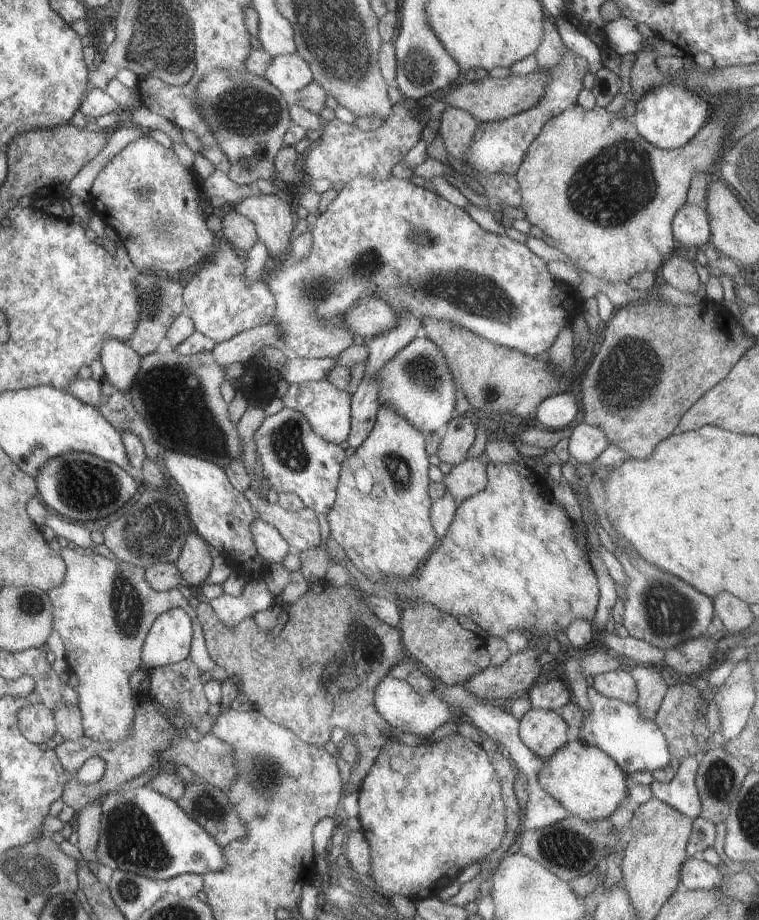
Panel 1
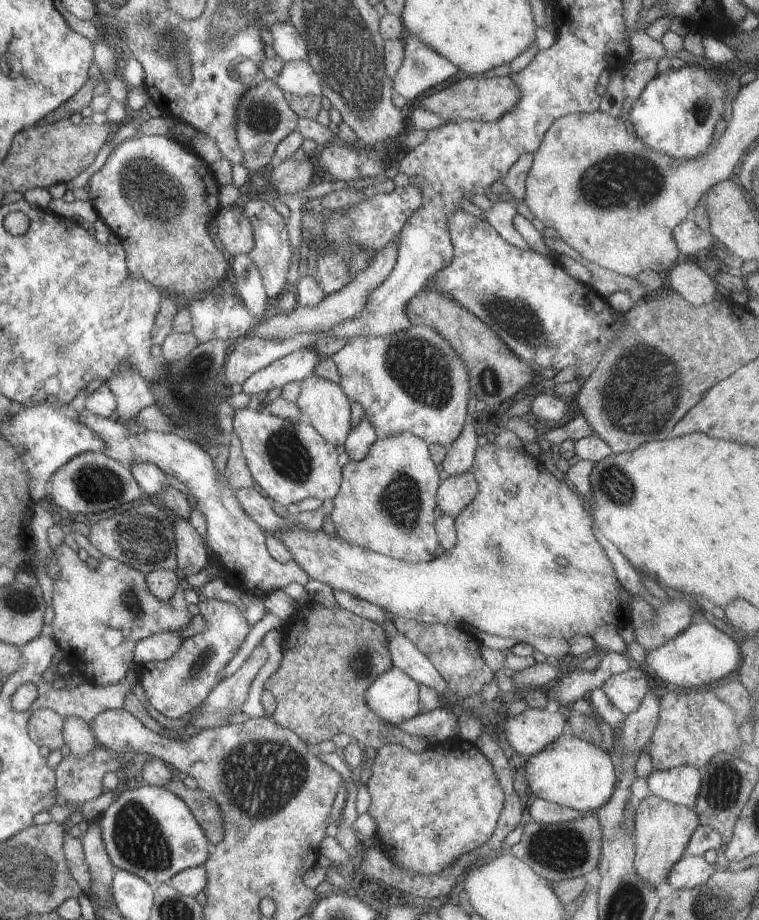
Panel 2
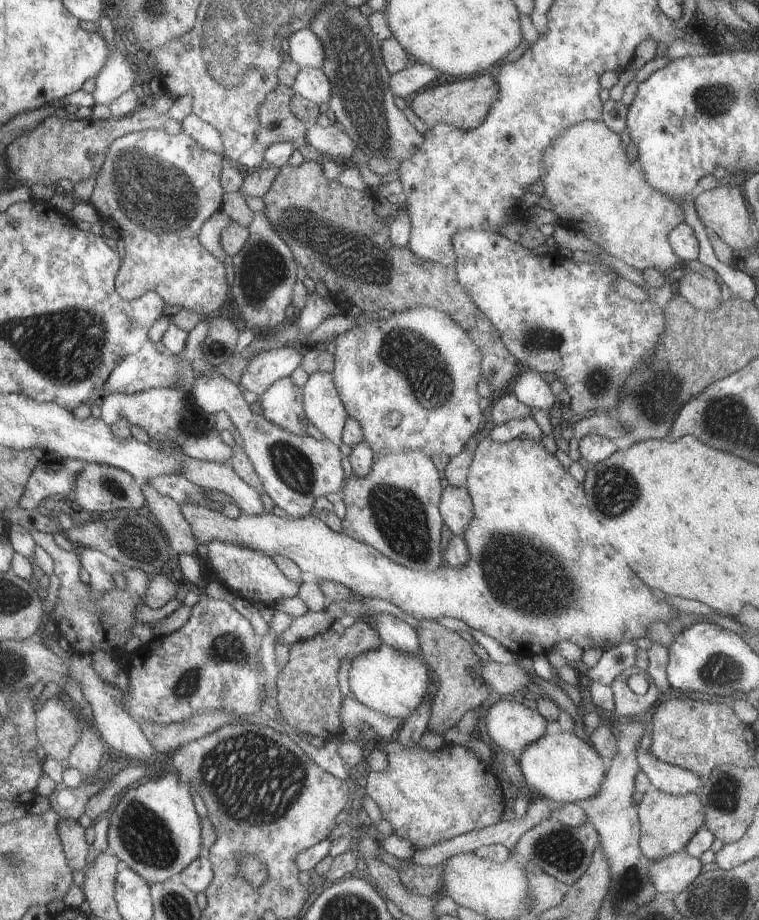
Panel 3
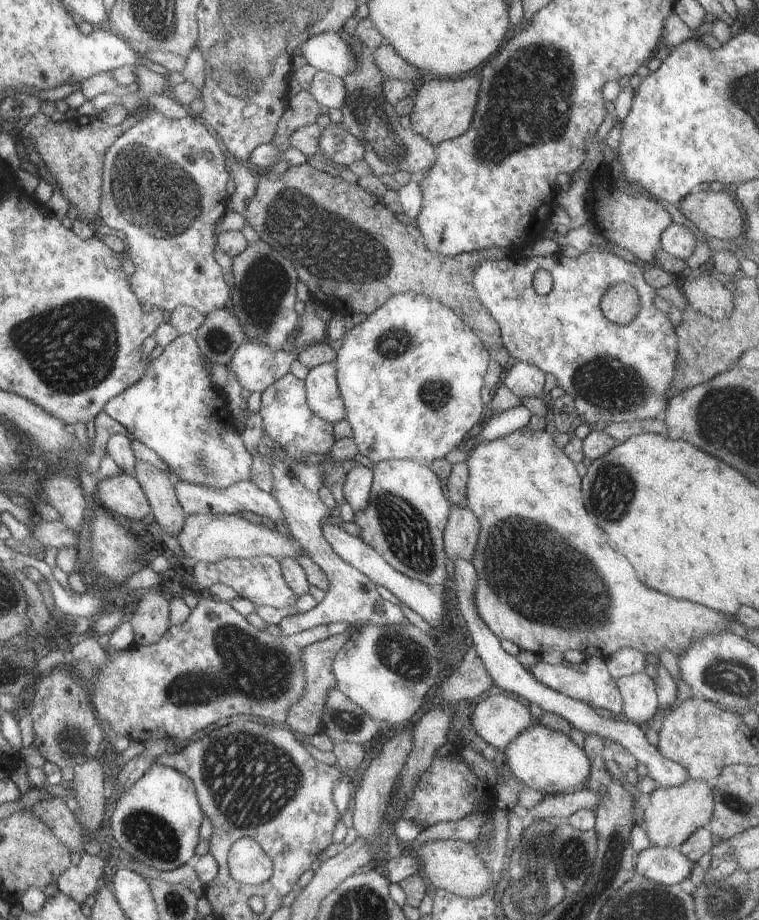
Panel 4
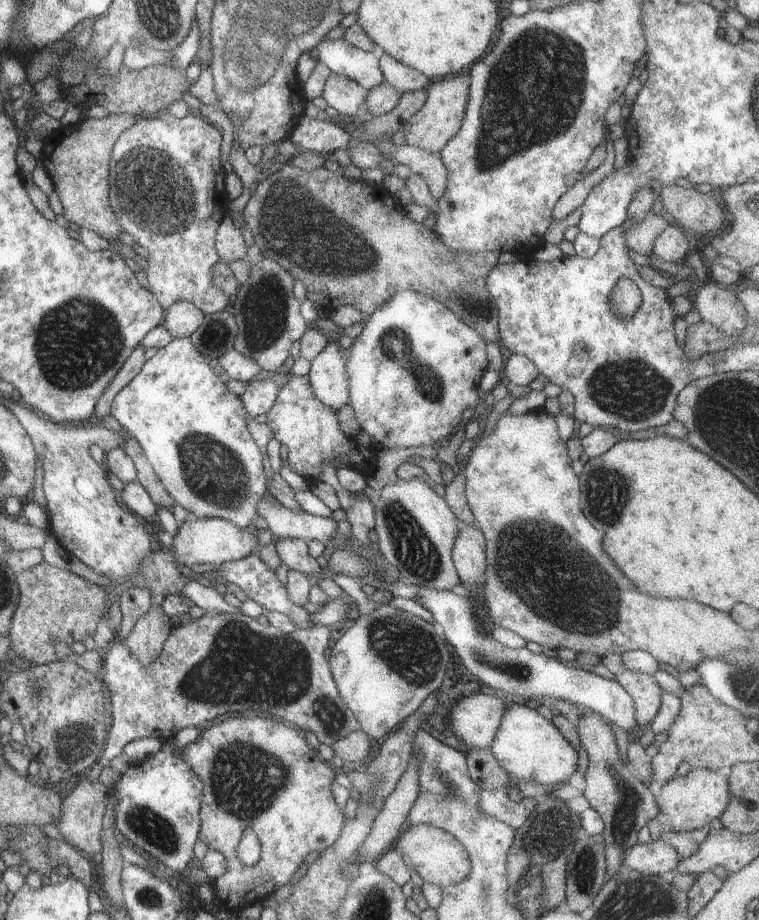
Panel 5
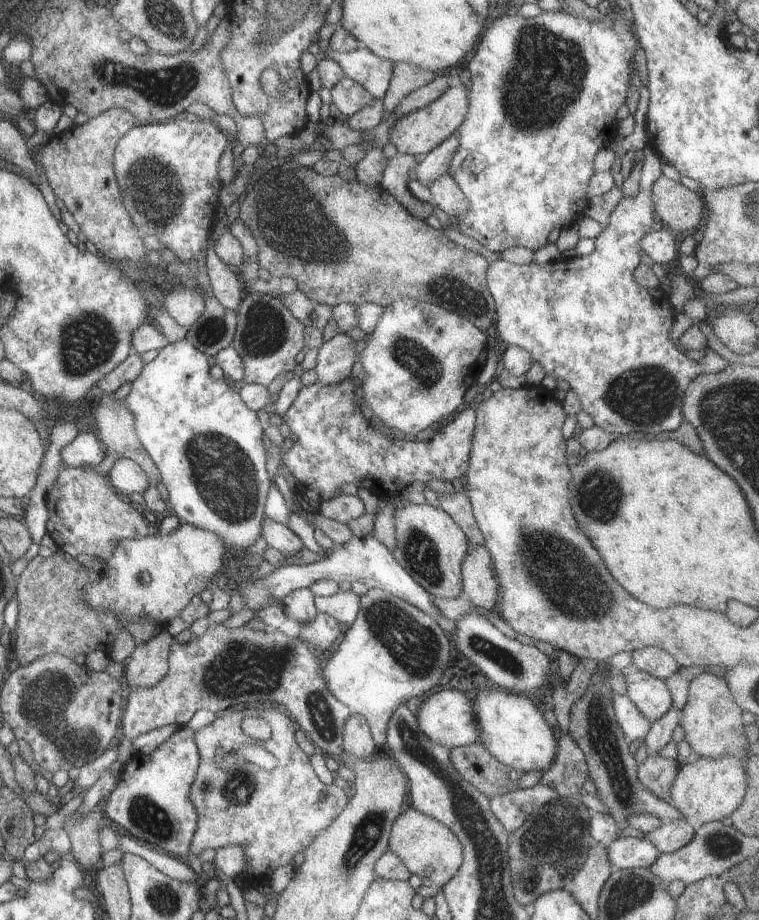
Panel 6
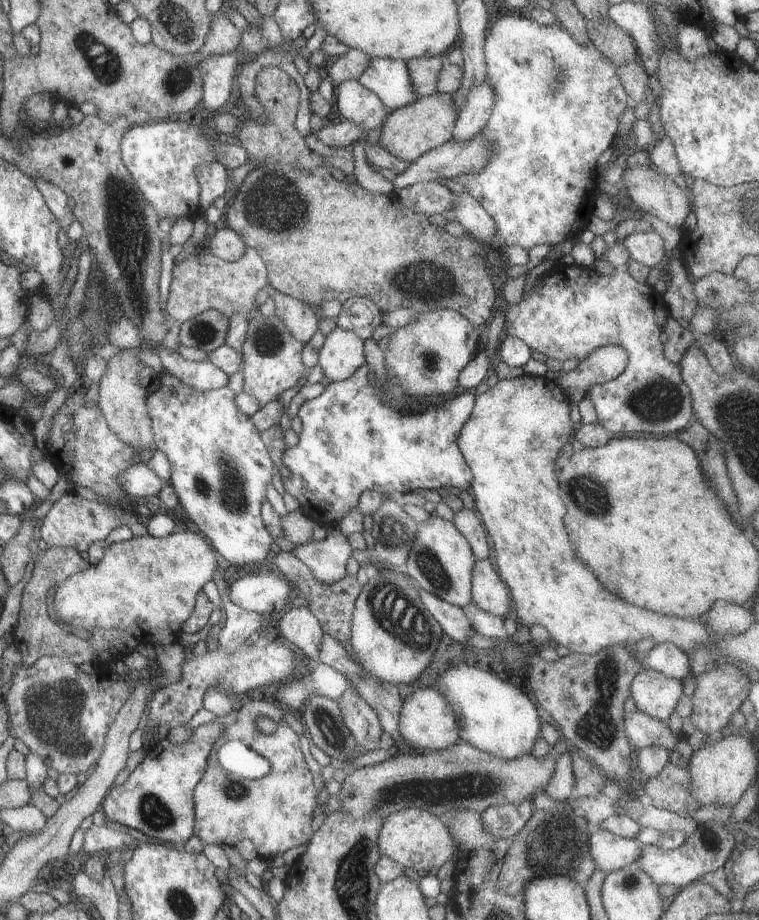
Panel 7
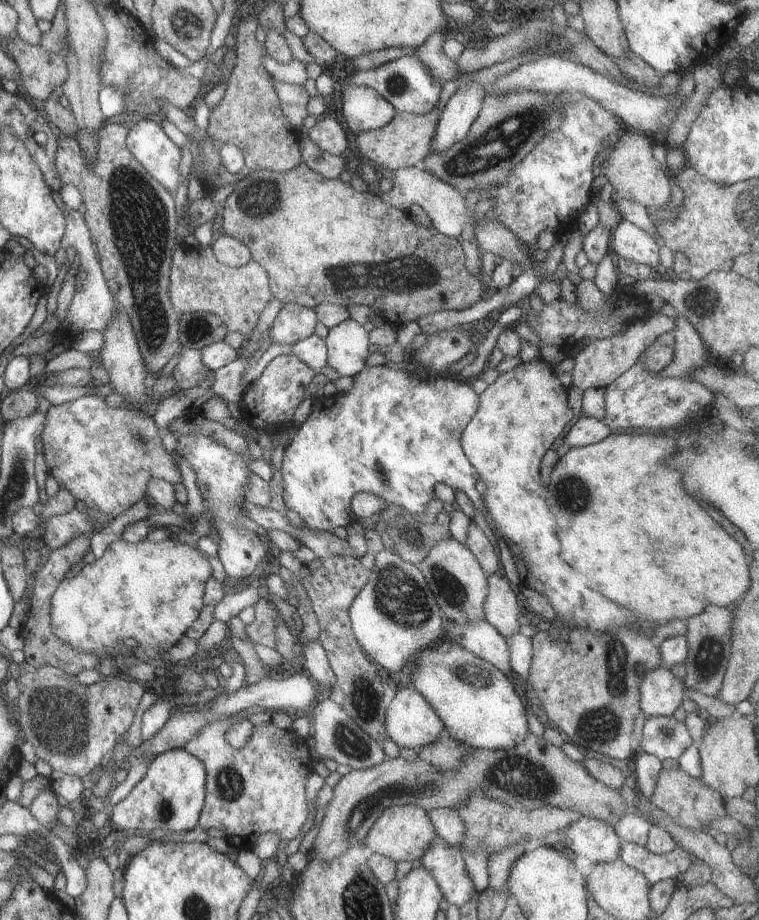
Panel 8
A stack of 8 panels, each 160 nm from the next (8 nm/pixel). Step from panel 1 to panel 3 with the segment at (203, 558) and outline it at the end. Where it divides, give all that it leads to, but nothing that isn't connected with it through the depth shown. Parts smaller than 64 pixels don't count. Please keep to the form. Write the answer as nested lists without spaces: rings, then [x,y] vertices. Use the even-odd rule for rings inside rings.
[[[144,483],[151,517],[154,516],[158,526],[179,553],[191,553],[197,550],[197,540],[192,534],[190,523],[183,517],[181,506],[168,495],[156,490],[150,483]]]

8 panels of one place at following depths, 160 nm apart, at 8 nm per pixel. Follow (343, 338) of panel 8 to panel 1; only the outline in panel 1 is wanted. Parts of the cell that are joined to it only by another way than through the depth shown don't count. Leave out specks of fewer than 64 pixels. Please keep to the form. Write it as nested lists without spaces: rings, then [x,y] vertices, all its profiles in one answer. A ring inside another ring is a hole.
[[[330,380],[290,384],[281,399],[284,407],[300,412],[310,424],[312,431],[324,441],[336,445],[347,441],[351,430],[351,395],[334,387]]]

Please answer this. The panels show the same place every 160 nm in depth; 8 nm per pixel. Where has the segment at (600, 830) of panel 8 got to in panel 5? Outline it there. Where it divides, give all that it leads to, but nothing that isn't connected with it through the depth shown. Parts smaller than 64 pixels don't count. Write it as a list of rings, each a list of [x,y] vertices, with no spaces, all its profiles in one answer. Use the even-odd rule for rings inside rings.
[[[638,840],[636,845],[626,850],[621,864],[623,868],[634,869],[642,874],[661,876],[664,872],[675,871],[680,859],[678,852],[662,840],[647,843]]]

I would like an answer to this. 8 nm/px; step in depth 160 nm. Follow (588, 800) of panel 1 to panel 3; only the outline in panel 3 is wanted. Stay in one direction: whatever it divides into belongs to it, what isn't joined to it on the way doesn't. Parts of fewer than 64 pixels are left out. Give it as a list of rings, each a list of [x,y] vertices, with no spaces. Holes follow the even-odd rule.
[[[563,730],[544,735],[531,745],[525,746],[517,759],[530,790],[562,805],[598,795],[608,768],[606,760],[594,747],[574,733]]]

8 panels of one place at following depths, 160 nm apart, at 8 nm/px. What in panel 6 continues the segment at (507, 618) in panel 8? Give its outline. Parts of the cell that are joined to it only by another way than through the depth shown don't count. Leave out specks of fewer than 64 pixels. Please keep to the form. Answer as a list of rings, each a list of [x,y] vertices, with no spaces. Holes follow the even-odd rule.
[[[485,545],[469,546],[469,553],[461,566],[463,598],[474,606],[496,611],[501,592],[497,576],[492,570],[492,555]]]

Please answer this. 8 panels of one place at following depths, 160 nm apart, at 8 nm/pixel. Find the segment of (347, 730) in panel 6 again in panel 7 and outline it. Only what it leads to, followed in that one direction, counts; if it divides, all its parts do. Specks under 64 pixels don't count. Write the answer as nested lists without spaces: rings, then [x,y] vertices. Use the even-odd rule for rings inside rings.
[[[357,689],[344,692],[337,703],[346,726],[363,752],[380,748],[380,736],[385,730],[373,706],[366,702]]]

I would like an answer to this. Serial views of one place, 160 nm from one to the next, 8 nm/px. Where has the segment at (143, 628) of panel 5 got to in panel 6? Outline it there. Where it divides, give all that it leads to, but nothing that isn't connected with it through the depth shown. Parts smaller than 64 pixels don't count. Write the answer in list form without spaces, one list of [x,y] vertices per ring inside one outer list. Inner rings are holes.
[[[166,630],[136,647],[125,664],[123,681],[132,689],[155,687],[169,669],[169,650],[173,636]]]

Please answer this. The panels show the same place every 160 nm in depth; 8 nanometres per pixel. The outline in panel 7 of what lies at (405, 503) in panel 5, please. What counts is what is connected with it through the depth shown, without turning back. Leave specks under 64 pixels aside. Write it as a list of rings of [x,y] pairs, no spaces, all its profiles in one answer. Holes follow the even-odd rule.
[[[433,513],[429,522],[419,524],[418,534],[411,546],[404,570],[426,592],[464,608],[473,602],[471,586],[475,564],[476,558],[470,544],[458,532],[454,523]]]

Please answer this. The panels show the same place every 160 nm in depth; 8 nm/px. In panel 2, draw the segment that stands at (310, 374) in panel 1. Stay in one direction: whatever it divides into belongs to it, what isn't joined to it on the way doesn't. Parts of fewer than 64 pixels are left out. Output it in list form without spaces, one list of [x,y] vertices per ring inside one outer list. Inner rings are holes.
[[[302,349],[276,359],[265,366],[242,385],[243,392],[253,399],[270,391],[272,388],[282,388],[288,382],[303,381],[313,374],[313,368],[319,363],[320,353],[315,349]]]

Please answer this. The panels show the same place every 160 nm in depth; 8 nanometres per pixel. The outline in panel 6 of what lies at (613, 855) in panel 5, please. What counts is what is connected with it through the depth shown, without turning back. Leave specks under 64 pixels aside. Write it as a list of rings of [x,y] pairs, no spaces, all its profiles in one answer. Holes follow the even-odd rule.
[[[598,664],[591,675],[589,687],[570,708],[569,734],[581,748],[587,760],[589,778],[593,780],[598,797],[610,809],[612,815],[624,828],[627,818],[635,814],[653,814],[662,822],[686,820],[680,809],[651,793],[640,782],[634,755],[629,751],[629,742],[618,724],[613,707],[613,691],[607,678],[612,676],[606,664]]]

